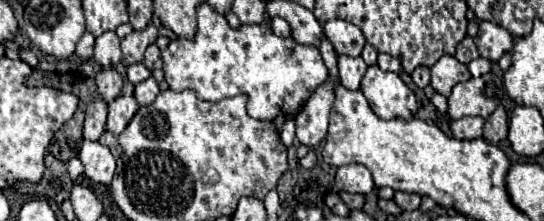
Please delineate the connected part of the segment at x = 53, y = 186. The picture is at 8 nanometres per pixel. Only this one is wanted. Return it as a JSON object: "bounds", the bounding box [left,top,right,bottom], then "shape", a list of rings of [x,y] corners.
{"bounds":[16,154,72,204],"shape":[[[46,154],[44,166],[46,170],[40,184],[16,184],[16,192],[46,196],[52,198],[56,204],[62,204],[64,200],[70,198],[70,190],[72,190],[72,180],[66,172],[66,164],[56,160],[52,154]]]}

